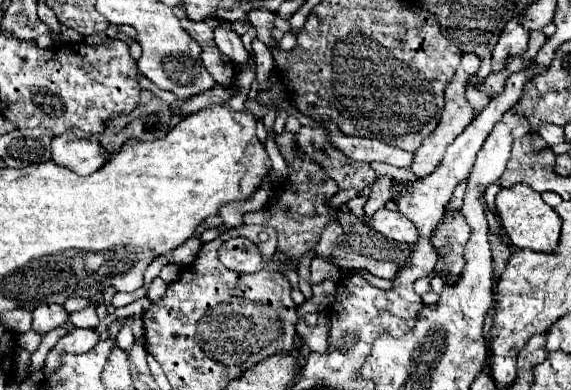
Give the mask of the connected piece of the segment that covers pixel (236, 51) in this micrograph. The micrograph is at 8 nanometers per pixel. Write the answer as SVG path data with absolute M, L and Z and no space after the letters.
M216 28L214 30L216 36L216 46L222 54L226 54L232 62L236 64L244 64L248 62L248 52L240 40L240 36L232 30L224 30L224 28Z

